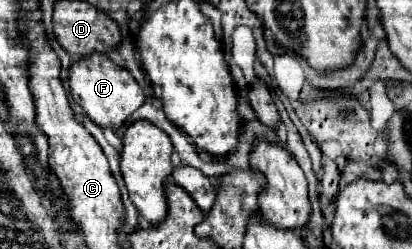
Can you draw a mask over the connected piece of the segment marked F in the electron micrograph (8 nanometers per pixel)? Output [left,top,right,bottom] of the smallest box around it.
[68,54,144,130]

